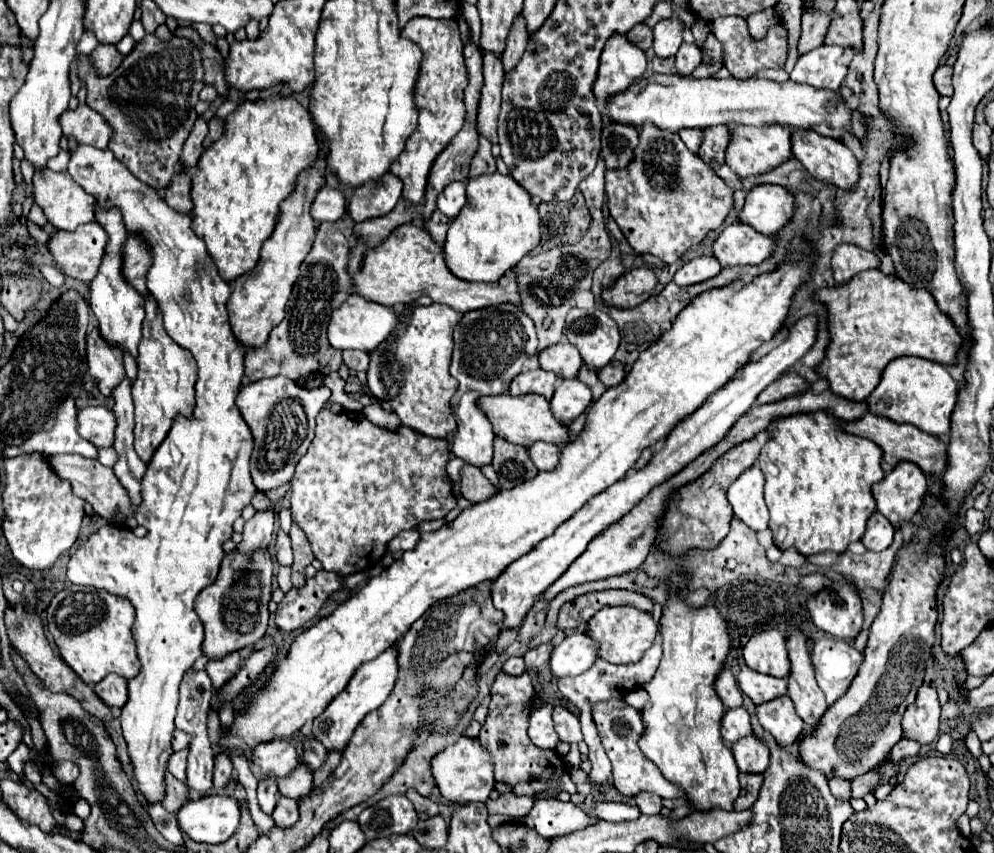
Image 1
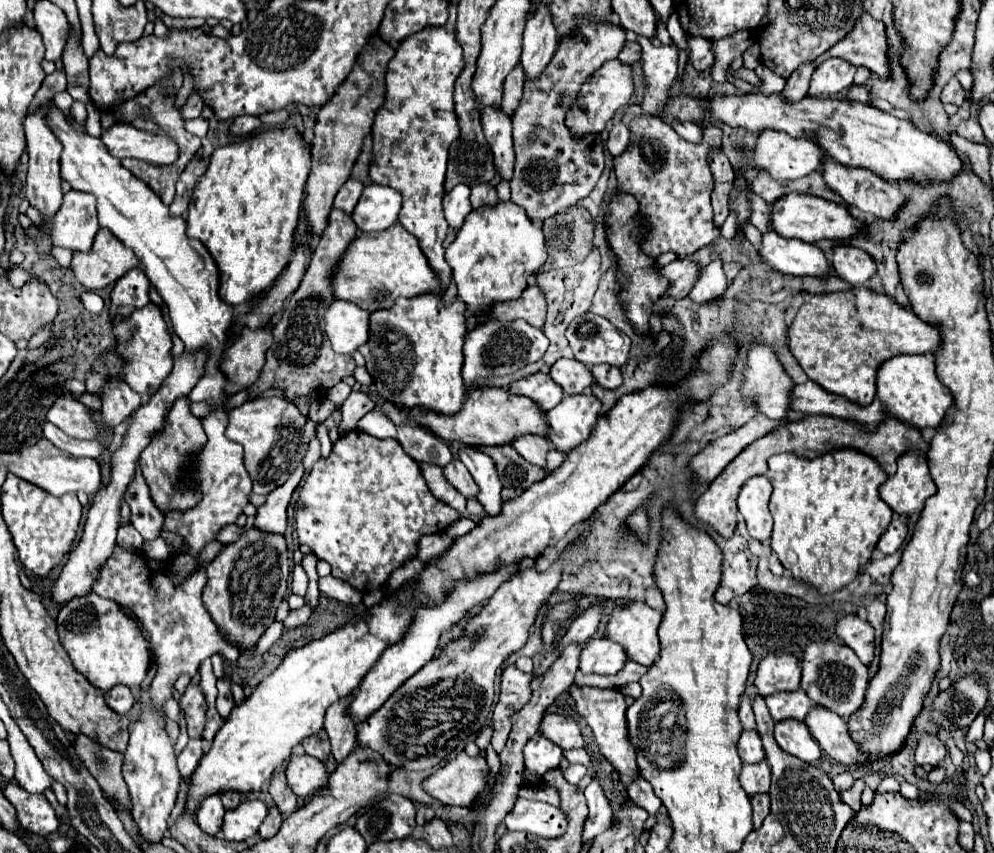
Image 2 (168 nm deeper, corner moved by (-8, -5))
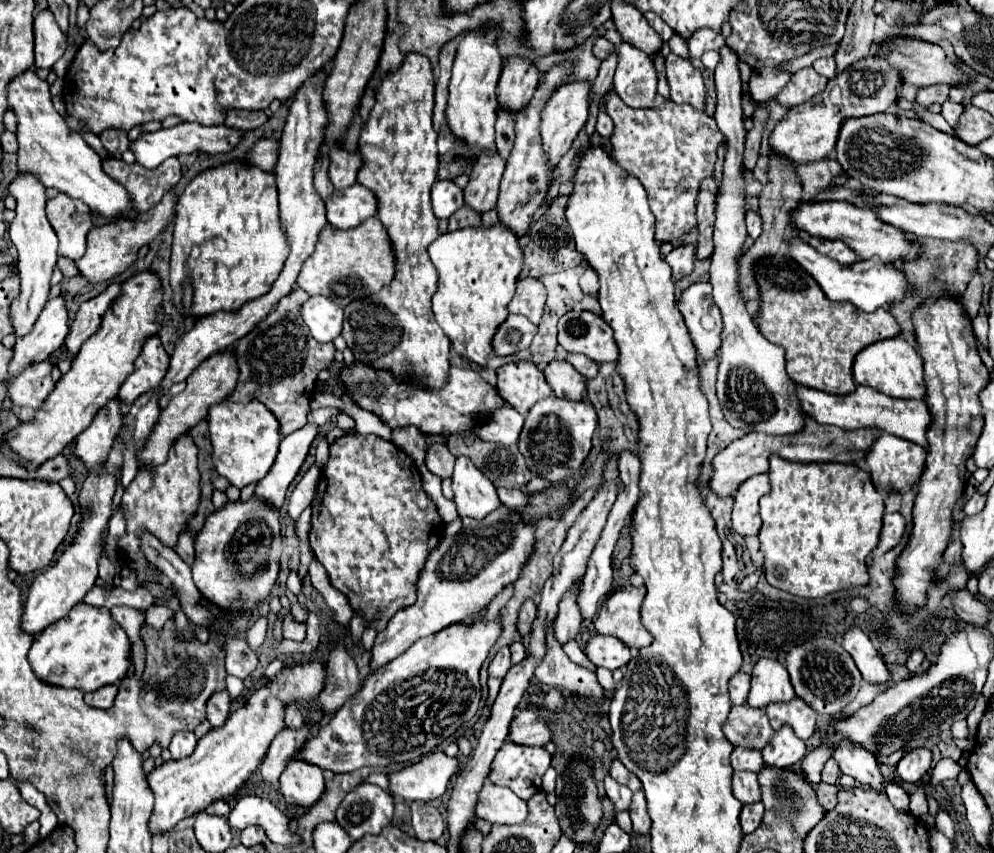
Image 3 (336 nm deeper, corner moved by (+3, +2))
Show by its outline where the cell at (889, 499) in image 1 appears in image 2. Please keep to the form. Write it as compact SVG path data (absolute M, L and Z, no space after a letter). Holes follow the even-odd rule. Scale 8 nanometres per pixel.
M905 453L897 461L897 473L879 489L881 499L901 515L921 513L925 501L935 493L935 481L929 473L925 453Z

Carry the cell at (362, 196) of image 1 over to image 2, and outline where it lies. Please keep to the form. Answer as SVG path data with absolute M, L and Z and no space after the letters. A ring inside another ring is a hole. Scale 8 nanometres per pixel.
M365 185L351 219L359 231L383 231L397 221L401 211L401 195L383 185Z

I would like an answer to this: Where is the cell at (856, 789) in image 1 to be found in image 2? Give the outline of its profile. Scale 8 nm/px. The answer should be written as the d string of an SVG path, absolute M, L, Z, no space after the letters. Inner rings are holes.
M857 779L851 789L847 789L847 791L841 793L841 801L847 803L853 811L859 811L861 809L861 791L863 791L863 787L865 787L863 779Z

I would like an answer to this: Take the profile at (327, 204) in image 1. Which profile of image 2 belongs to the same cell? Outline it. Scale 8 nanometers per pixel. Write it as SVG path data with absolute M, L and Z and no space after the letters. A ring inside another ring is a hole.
M349 179L349 181L339 189L339 193L337 193L337 197L335 197L335 207L343 209L345 213L351 213L353 207L357 205L359 197L361 197L363 187L365 187L365 185L363 185L361 181Z

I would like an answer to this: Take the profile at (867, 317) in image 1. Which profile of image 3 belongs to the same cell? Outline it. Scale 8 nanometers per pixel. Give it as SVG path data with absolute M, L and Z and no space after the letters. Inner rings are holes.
M786 254L762 258L756 268L758 268L756 282L762 292L762 314L760 314L758 326L766 340L786 350L786 370L796 384L816 388L828 394L850 394L856 388L854 374L852 374L856 354L878 340L894 338L900 334L900 326L896 318L884 308L878 308L876 312L868 314L850 302L828 300L828 296L820 290L816 280L808 272L804 272L800 266L790 262Z

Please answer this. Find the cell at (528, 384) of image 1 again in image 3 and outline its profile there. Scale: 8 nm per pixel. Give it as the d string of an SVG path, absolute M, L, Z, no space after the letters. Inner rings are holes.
M512 362L498 368L498 384L500 396L514 406L520 414L526 414L534 402L552 394L544 374L536 368L534 362Z

